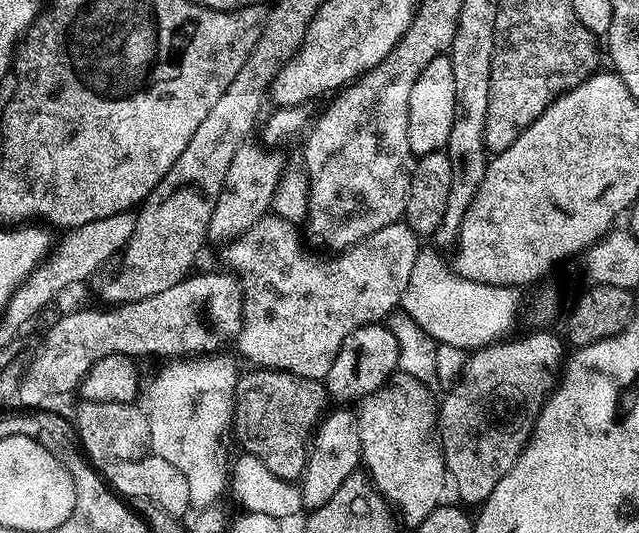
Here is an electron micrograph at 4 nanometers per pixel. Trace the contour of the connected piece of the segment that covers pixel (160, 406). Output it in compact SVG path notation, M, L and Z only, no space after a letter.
M210 352L205 356L182 356L177 360L171 361L154 379L150 382L150 387L145 387L144 398L146 394L146 402L144 401L145 409L150 415L150 427L152 428L152 440L150 441L150 449L156 456L160 456L164 460L168 460L168 464L173 464L176 469L184 475L184 480L188 480L188 496L190 497L191 507L210 508L214 501L221 496L225 490L228 490L228 460L226 464L226 454L222 451L222 437L225 434L229 435L232 430L232 423L234 420L234 389L240 377L240 369L230 358L225 358L225 353Z

